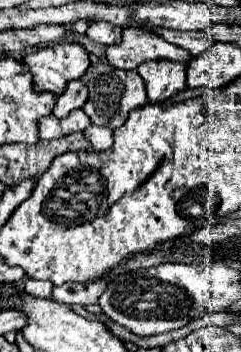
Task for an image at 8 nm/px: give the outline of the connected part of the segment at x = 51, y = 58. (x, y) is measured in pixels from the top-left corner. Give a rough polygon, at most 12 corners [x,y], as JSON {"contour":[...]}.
{"contour":[[55,43],[23,63],[35,91],[61,95],[81,79],[89,53],[77,43]]}

